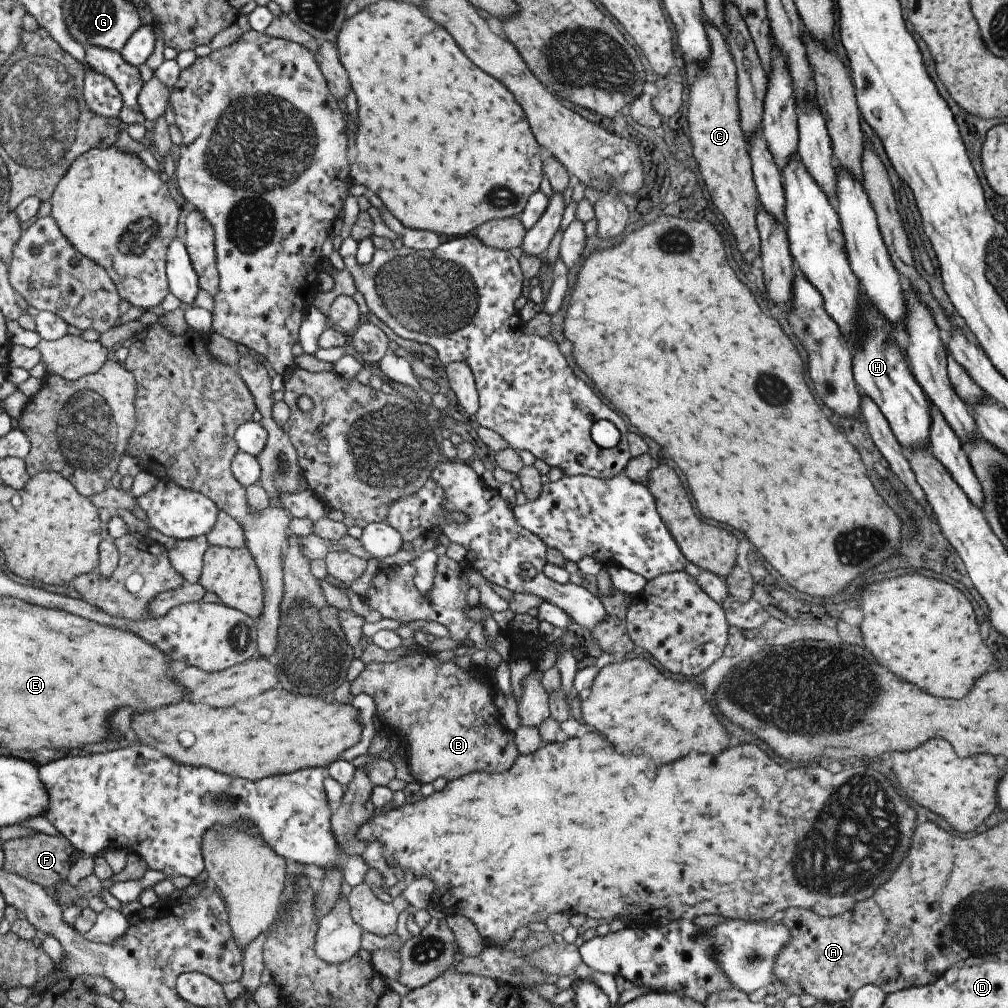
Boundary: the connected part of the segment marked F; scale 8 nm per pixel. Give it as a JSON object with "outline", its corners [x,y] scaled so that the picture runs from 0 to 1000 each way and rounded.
{"outline":[[[61,826],[56,829],[49,827],[35,827],[28,830],[9,832],[4,837],[6,845],[5,862],[10,866],[17,866],[22,870],[28,871],[34,876],[39,876],[51,885],[61,876],[66,876],[68,863],[74,855],[73,848],[76,841],[73,837]]]}

